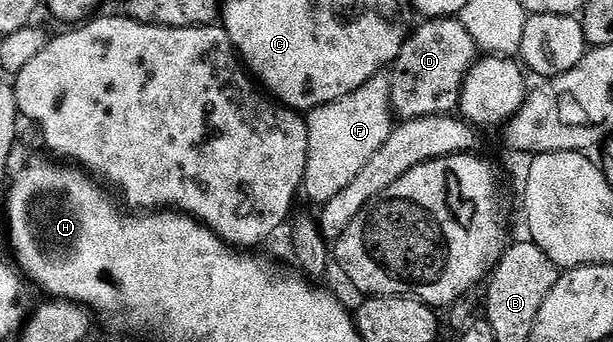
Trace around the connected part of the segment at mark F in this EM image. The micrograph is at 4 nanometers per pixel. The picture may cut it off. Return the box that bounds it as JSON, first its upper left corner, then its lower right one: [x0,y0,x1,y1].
[302,73,394,205]

